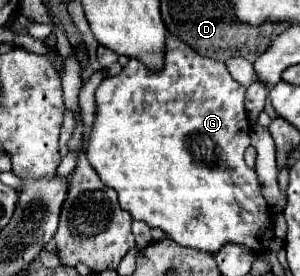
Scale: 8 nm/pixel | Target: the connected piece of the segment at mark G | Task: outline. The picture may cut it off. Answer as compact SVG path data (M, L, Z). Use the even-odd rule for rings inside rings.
M169 35L165 69L161 73L151 73L137 59L129 59L117 77L107 77L97 87L97 111L87 143L87 159L101 181L117 191L119 203L133 219L165 231L175 243L207 253L217 253L227 243L235 243L263 253L275 235L257 175L243 161L251 135L243 99L245 87L229 75L223 61L201 57L189 45Z

